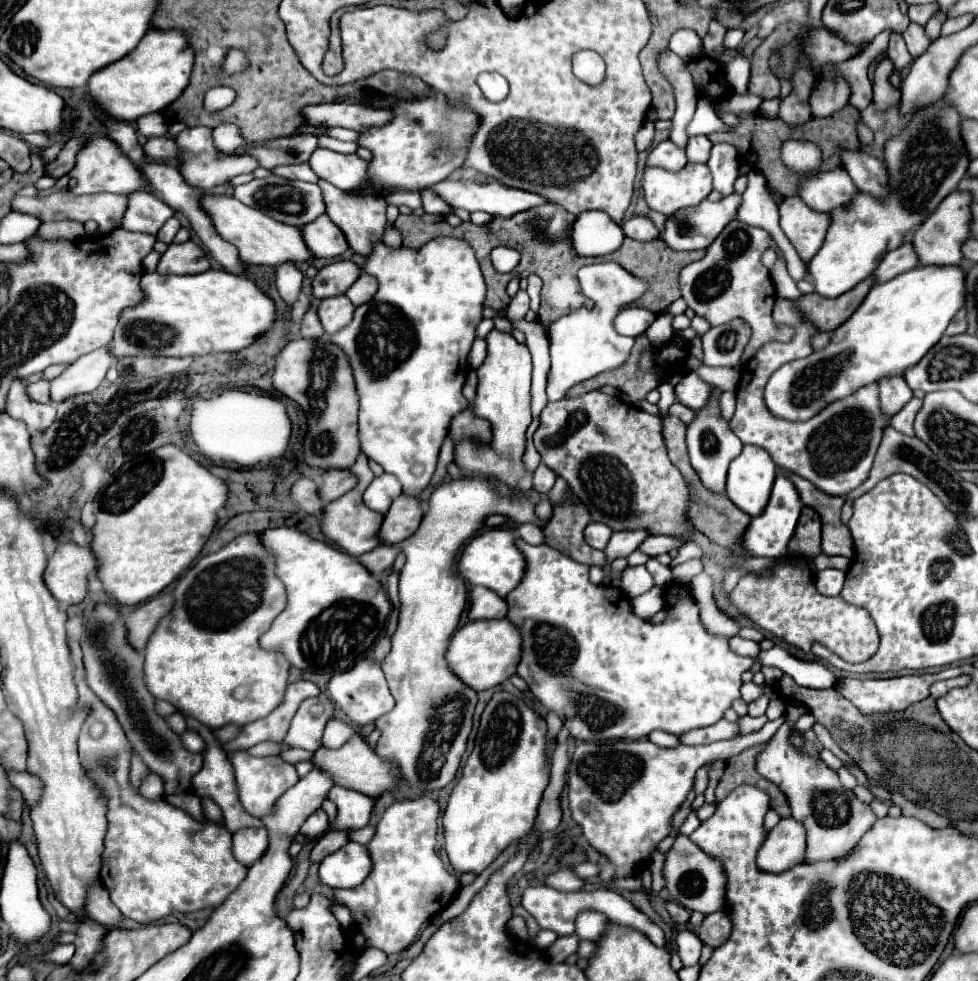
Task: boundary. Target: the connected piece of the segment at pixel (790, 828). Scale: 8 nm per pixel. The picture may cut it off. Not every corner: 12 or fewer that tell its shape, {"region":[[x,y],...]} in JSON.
{"region":[[793,817],[773,827],[757,865],[781,873],[805,861],[805,827]]}

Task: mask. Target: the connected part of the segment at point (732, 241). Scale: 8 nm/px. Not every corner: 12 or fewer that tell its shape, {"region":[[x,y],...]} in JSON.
{"region":[[735,219],[679,275],[681,297],[713,327],[735,317],[742,355],[789,341],[771,319],[771,237]]}

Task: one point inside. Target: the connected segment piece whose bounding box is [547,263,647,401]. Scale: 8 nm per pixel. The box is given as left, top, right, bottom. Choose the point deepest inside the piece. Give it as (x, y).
(583, 344)

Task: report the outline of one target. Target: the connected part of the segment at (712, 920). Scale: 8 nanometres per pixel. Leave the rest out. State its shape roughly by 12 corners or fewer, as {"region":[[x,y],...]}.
{"region":[[725,913],[705,917],[697,931],[711,947],[723,945],[731,933]]}

